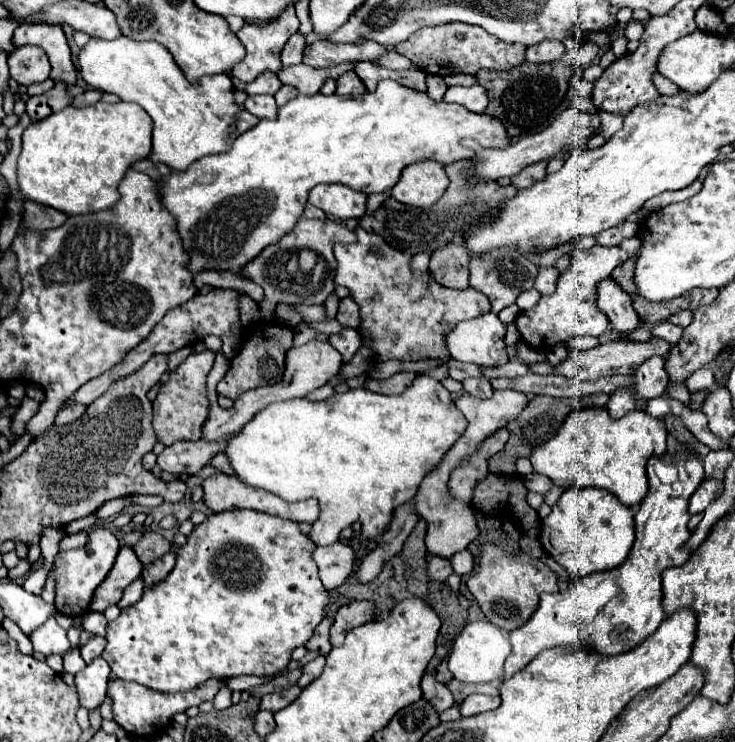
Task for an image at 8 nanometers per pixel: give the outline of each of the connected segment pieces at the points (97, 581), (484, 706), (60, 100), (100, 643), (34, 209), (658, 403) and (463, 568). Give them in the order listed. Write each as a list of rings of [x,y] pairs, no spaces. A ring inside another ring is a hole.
[[[92,528],[88,532],[88,542],[84,546],[68,552],[58,552],[52,564],[52,572],[56,580],[56,610],[68,616],[86,614],[90,608],[94,590],[104,582],[104,578],[112,570],[118,550],[120,550],[120,544],[108,528]]]
[[[470,694],[462,706],[460,706],[460,714],[464,718],[468,716],[476,716],[482,712],[490,712],[496,710],[500,706],[500,696],[486,696],[486,694]]]
[[[56,80],[52,90],[40,96],[32,96],[26,102],[26,112],[30,114],[30,120],[34,122],[72,106],[72,102],[74,102],[74,96],[68,92],[68,84],[64,80]]]
[[[92,636],[82,648],[80,648],[80,654],[84,658],[84,662],[92,662],[96,656],[100,656],[106,648],[106,638],[100,638],[100,636]]]
[[[24,202],[24,226],[30,230],[50,230],[62,226],[68,216],[60,210],[48,208],[48,206],[38,206],[34,202]]]
[[[660,396],[660,398],[652,398],[652,400],[646,402],[646,414],[654,416],[654,418],[658,418],[658,420],[664,420],[664,418],[670,416],[670,414],[678,414],[676,410],[672,412],[672,408],[676,408],[674,400],[662,398],[662,396]]]
[[[462,550],[462,552],[458,552],[458,554],[454,554],[454,556],[450,558],[450,564],[452,564],[454,574],[462,576],[462,574],[468,574],[468,572],[472,570],[474,558],[472,558],[472,554],[470,554],[468,550]]]

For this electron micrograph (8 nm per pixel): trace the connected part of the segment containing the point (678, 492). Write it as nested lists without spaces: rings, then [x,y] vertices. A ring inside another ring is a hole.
[[[686,452],[682,456],[672,456],[672,454],[666,456],[678,458],[678,480],[674,484],[662,484],[654,474],[656,460],[650,458],[648,462],[650,490],[636,510],[634,516],[636,542],[626,562],[614,570],[594,574],[602,576],[602,582],[594,588],[584,586],[580,582],[574,584],[570,590],[558,594],[540,594],[540,606],[530,616],[530,620],[524,626],[510,632],[512,654],[506,658],[504,680],[522,670],[532,658],[536,658],[542,650],[548,648],[582,646],[602,656],[616,656],[634,650],[646,638],[650,638],[654,630],[658,630],[658,626],[664,620],[662,586],[660,586],[662,572],[670,566],[682,566],[690,558],[690,554],[682,550],[682,546],[690,538],[688,500],[704,480],[704,468],[702,462],[696,458],[696,454]],[[580,632],[588,632],[586,636],[590,638],[586,644],[580,644],[582,640]]]

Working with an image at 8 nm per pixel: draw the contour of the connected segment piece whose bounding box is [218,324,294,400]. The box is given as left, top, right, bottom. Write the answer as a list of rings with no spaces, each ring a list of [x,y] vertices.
[[[284,324],[260,326],[260,330],[254,332],[254,338],[246,338],[244,348],[240,348],[240,352],[232,358],[228,374],[218,382],[218,394],[236,400],[246,390],[278,384],[282,380],[286,368],[284,364],[286,352],[292,348],[292,342],[294,342],[294,332],[288,326]]]

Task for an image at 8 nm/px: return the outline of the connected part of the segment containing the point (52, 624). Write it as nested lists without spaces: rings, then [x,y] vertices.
[[[50,616],[42,626],[38,626],[38,630],[34,630],[34,634],[30,636],[34,650],[50,656],[50,654],[68,654],[72,650],[70,640],[66,636],[66,630],[58,626],[56,616]]]

